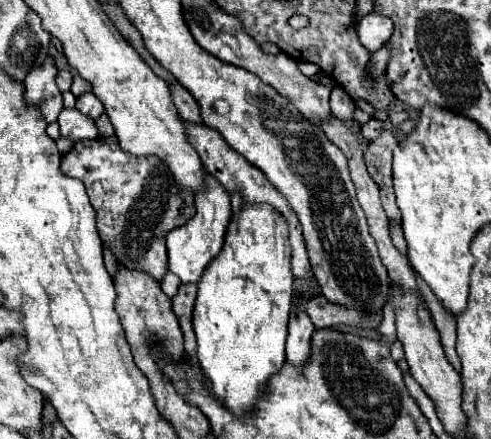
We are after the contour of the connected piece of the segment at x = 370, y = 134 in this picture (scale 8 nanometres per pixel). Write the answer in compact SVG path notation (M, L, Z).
M372 118L370 122L366 122L366 124L362 124L362 134L366 136L366 138L370 138L370 140L374 140L374 138L378 138L380 134L382 134L382 128L384 128L386 124L384 122L380 122L380 120L376 120L376 118Z

